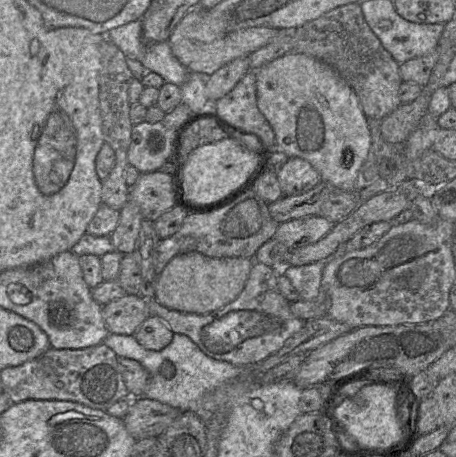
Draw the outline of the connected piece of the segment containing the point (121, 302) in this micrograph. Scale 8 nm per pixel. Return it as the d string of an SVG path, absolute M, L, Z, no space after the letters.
M125 295L104 305L102 316L110 334L134 335L150 313L141 296Z

